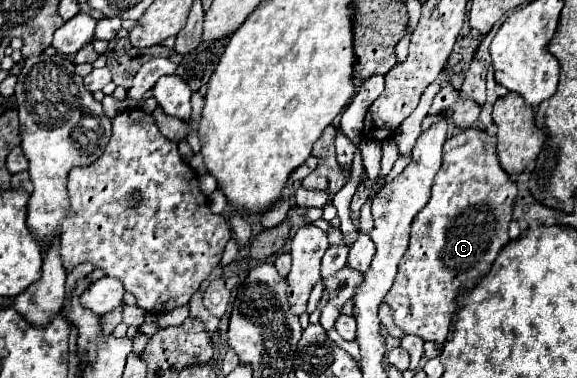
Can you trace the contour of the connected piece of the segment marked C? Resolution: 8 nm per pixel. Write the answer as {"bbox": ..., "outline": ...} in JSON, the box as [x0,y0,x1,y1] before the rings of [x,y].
{"bbox":[385,127,517,345],"outline":[[[469,127],[445,141],[443,163],[439,173],[435,175],[435,181],[431,187],[431,199],[415,215],[411,223],[409,249],[399,261],[395,283],[389,295],[385,297],[385,303],[391,307],[395,323],[405,333],[417,335],[423,341],[435,341],[439,345],[445,341],[451,327],[453,311],[457,309],[455,299],[463,295],[465,289],[473,289],[473,285],[477,285],[477,281],[489,273],[499,251],[503,249],[503,245],[509,243],[507,227],[511,221],[511,207],[515,197],[517,197],[515,183],[511,183],[507,173],[499,167],[497,153],[495,153],[495,137],[487,135],[481,129]]]}

